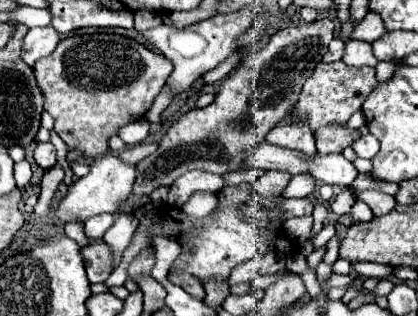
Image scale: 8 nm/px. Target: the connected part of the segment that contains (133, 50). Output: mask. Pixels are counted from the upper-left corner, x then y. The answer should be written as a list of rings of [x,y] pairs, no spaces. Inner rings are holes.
[[[120,34],[68,36],[58,42],[50,56],[34,64],[36,84],[44,96],[44,110],[54,118],[54,132],[66,142],[68,150],[78,150],[84,158],[92,160],[108,152],[108,140],[116,136],[122,126],[142,118],[150,110],[170,74],[172,62],[166,56]]]

